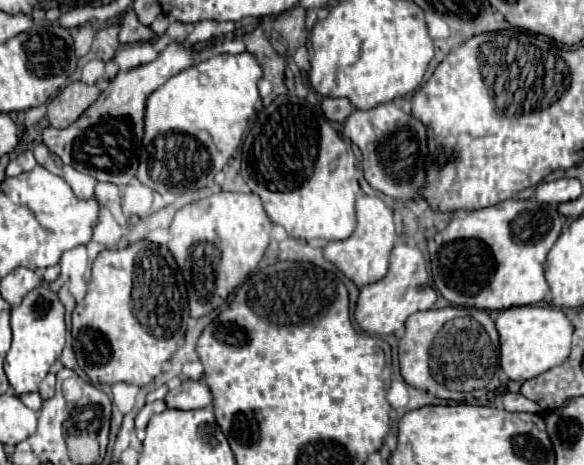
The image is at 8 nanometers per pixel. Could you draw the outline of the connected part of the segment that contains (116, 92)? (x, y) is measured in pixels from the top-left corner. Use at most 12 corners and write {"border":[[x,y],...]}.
{"border":[[172,43],[118,71],[70,127],[44,143],[98,181],[126,185],[138,169],[148,95],[190,67]]}

